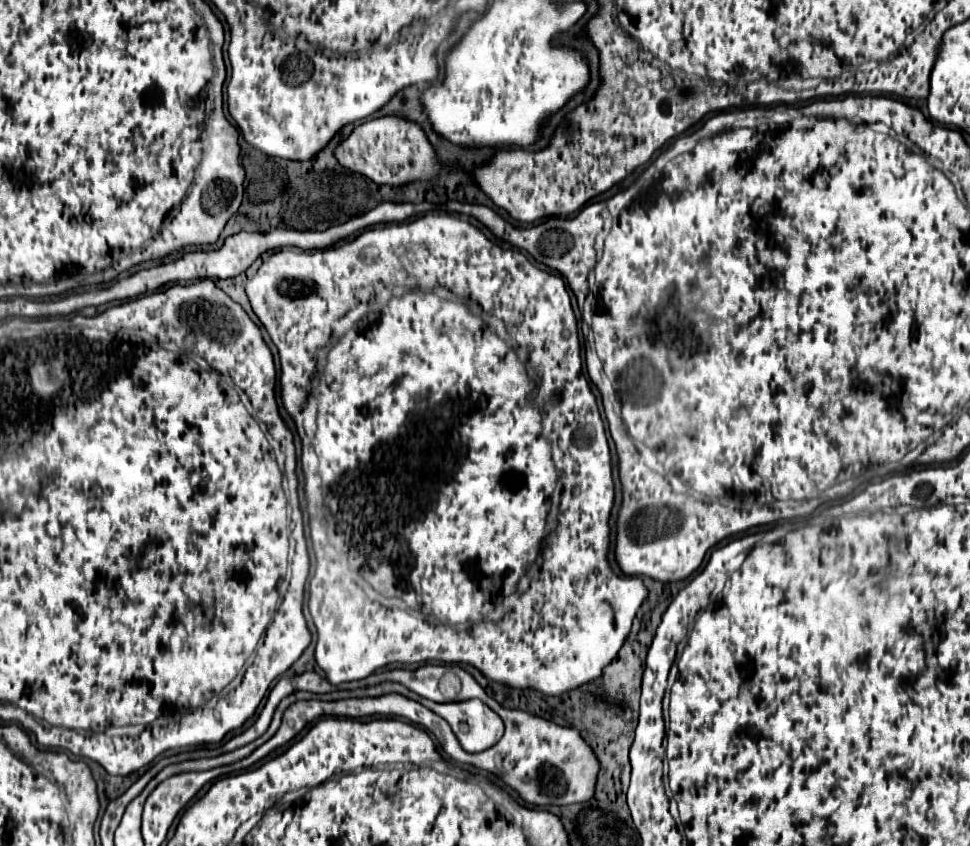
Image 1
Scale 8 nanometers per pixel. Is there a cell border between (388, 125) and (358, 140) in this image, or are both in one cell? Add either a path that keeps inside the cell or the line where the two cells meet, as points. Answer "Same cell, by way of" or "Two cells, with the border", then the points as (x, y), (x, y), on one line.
Same cell, by way of (373, 127)

